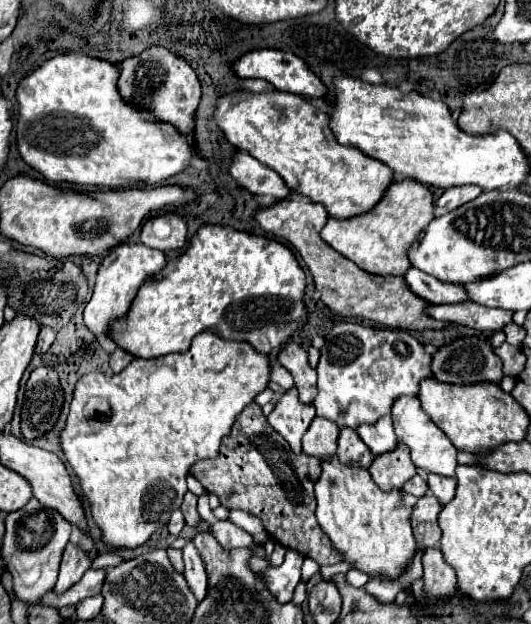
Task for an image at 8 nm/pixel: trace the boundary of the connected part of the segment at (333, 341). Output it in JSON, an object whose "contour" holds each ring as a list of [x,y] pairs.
{"contour":[[[338,323],[326,335],[326,343],[320,349],[322,357],[316,367],[318,371],[318,395],[314,397],[314,407],[318,417],[326,417],[338,427],[356,429],[362,423],[376,423],[380,417],[390,415],[392,403],[400,395],[418,395],[418,385],[422,379],[430,375],[430,355],[424,347],[408,333],[408,331],[394,331],[382,327],[366,327],[360,323]]]}

